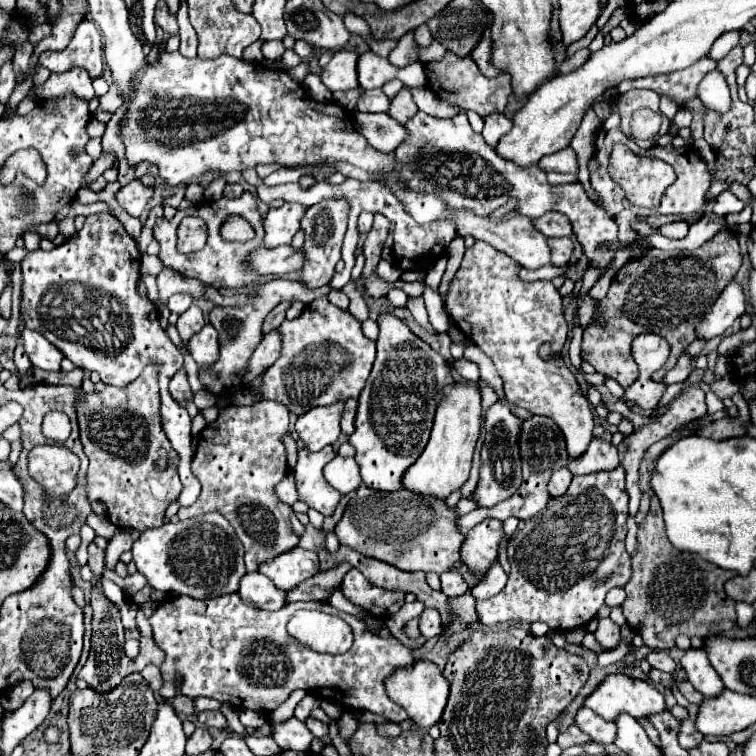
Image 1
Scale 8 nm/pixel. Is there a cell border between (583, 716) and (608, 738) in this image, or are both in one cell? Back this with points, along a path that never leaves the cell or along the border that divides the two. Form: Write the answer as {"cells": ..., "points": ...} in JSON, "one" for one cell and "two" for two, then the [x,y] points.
{"cells":"one","points":[[599,722]]}

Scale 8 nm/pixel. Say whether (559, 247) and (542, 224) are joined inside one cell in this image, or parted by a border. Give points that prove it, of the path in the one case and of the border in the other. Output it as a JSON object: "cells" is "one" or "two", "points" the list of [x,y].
{"cells":"two","points":[[547,239],[570,237]]}

